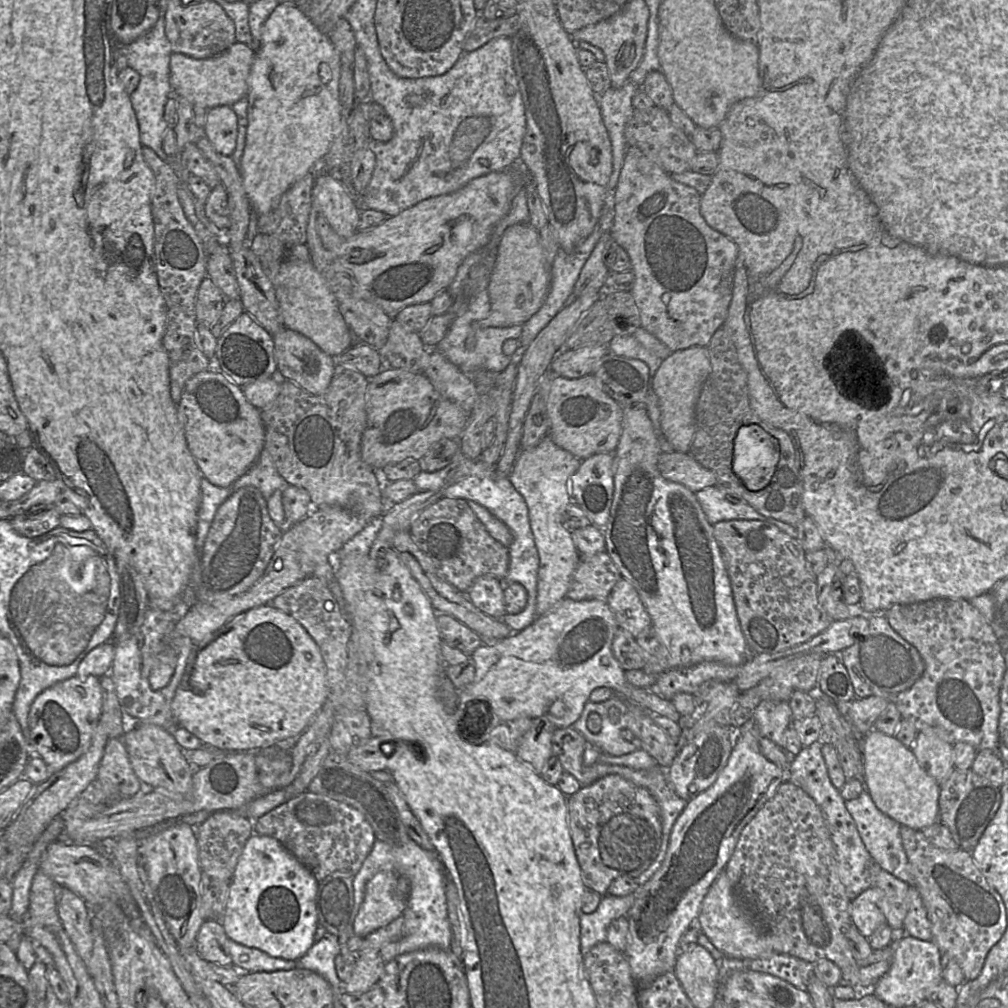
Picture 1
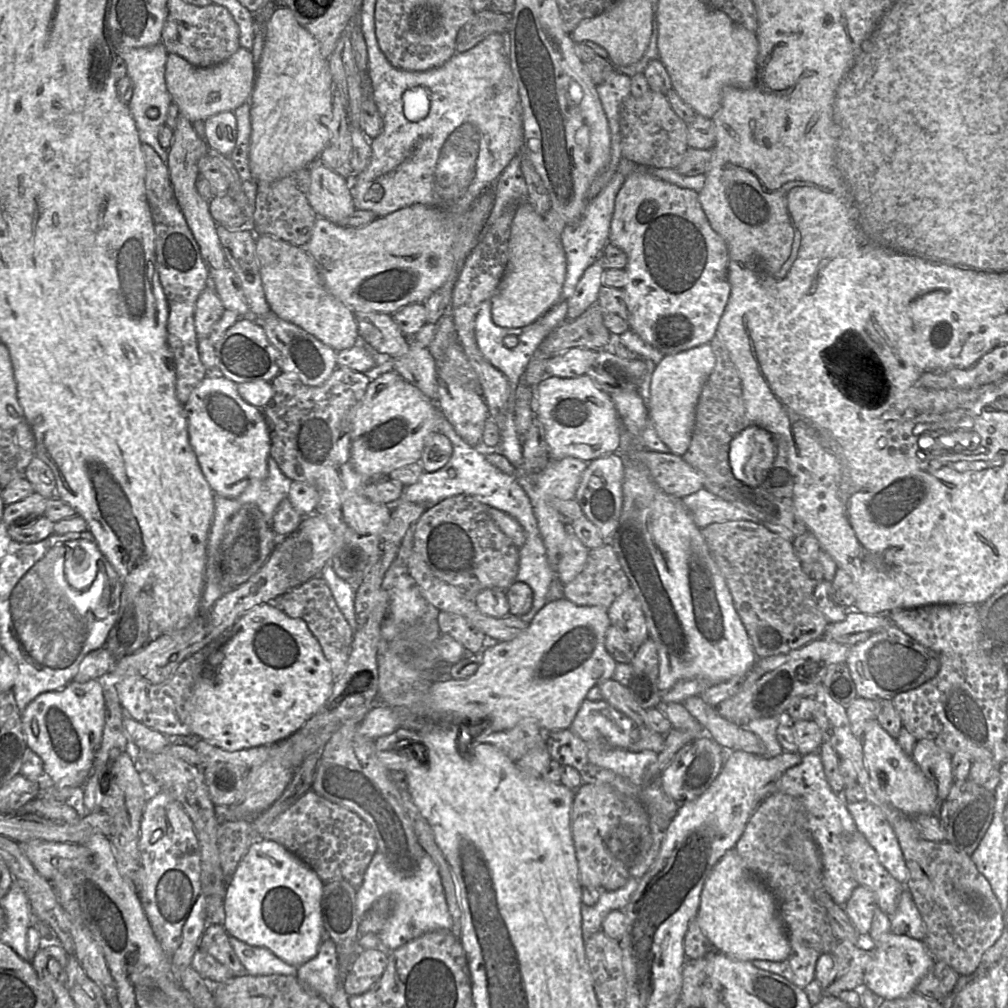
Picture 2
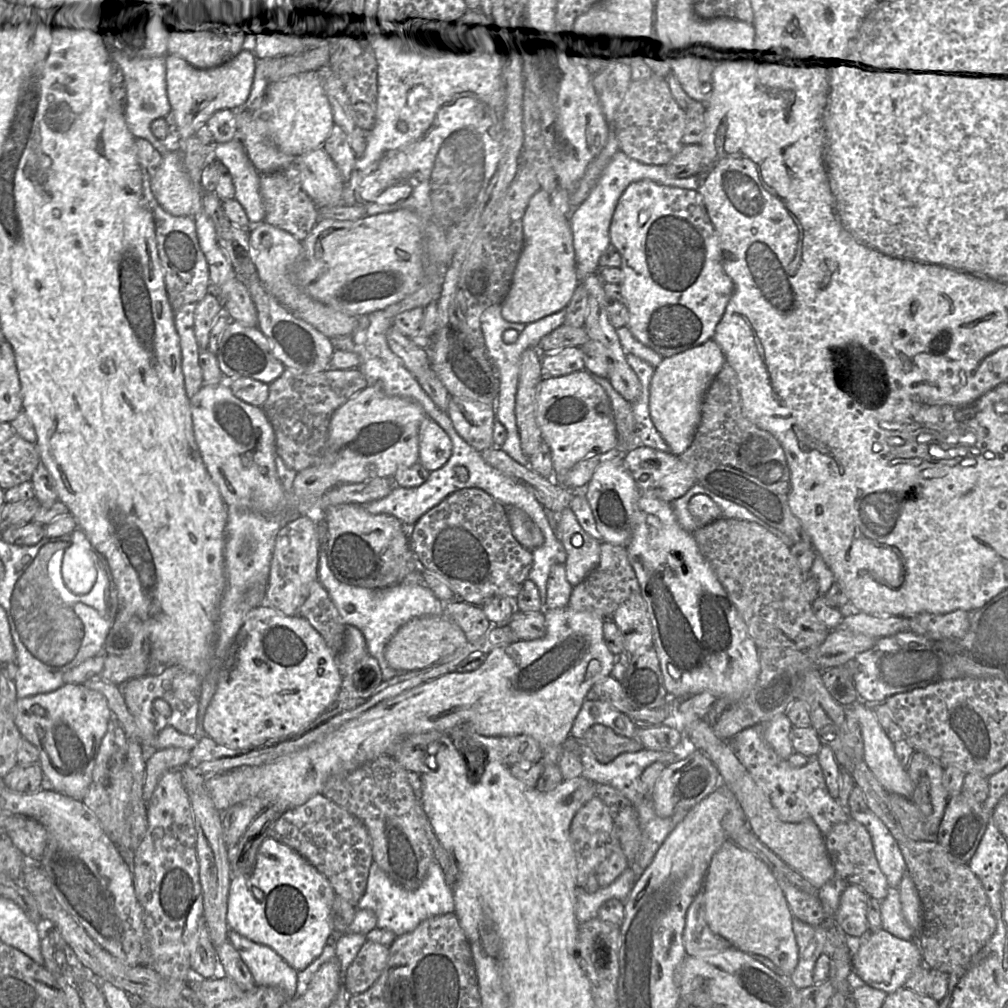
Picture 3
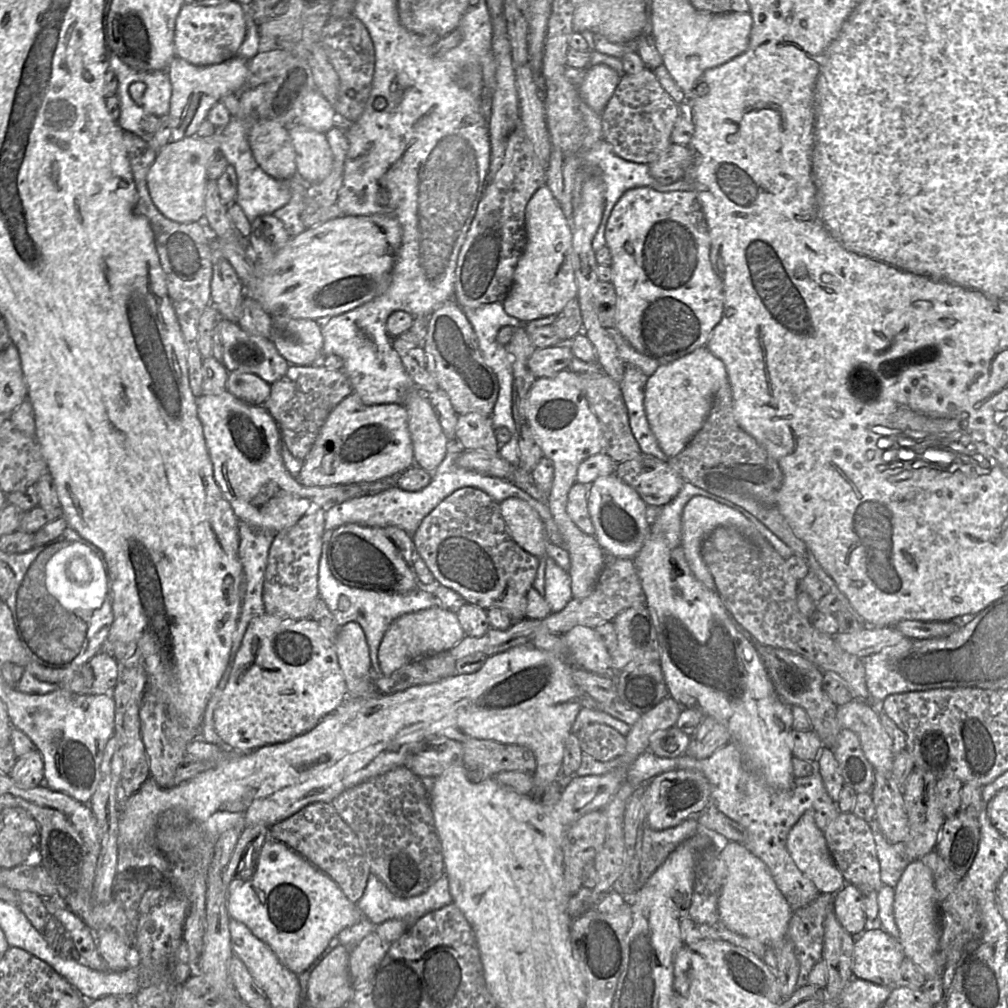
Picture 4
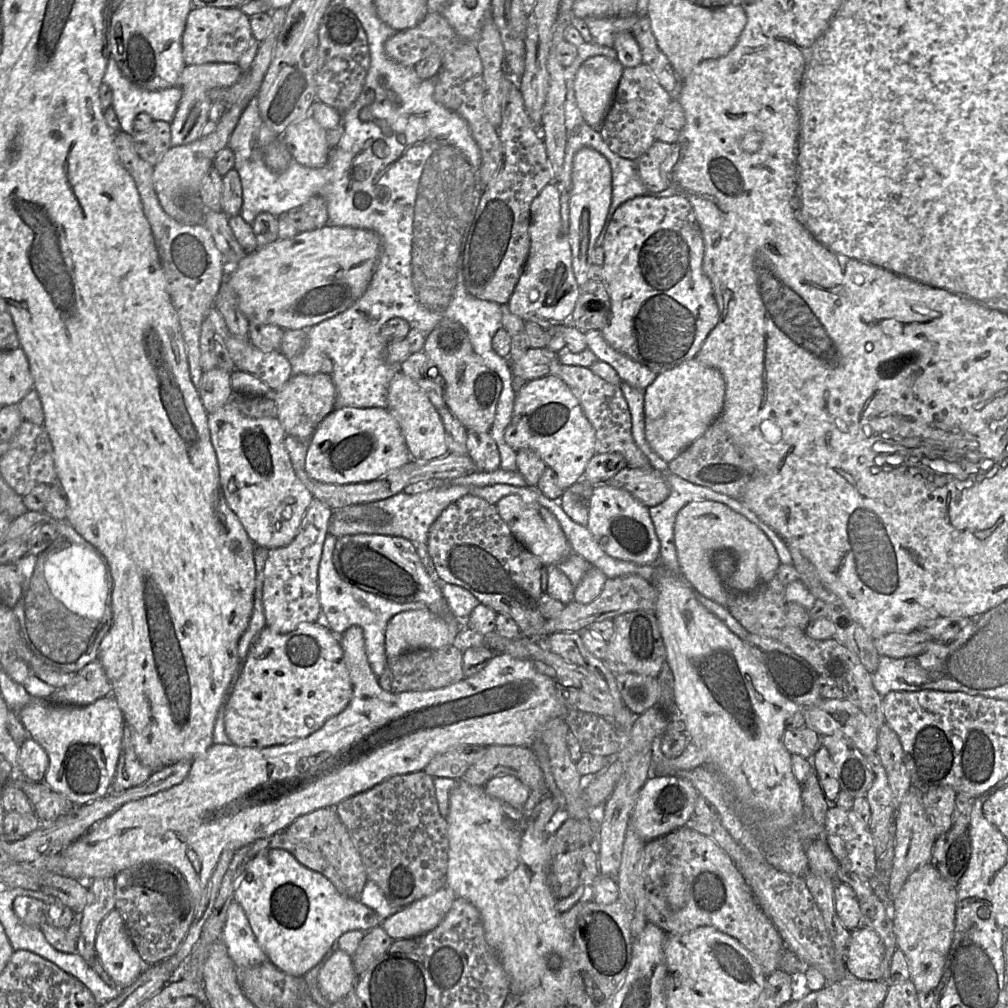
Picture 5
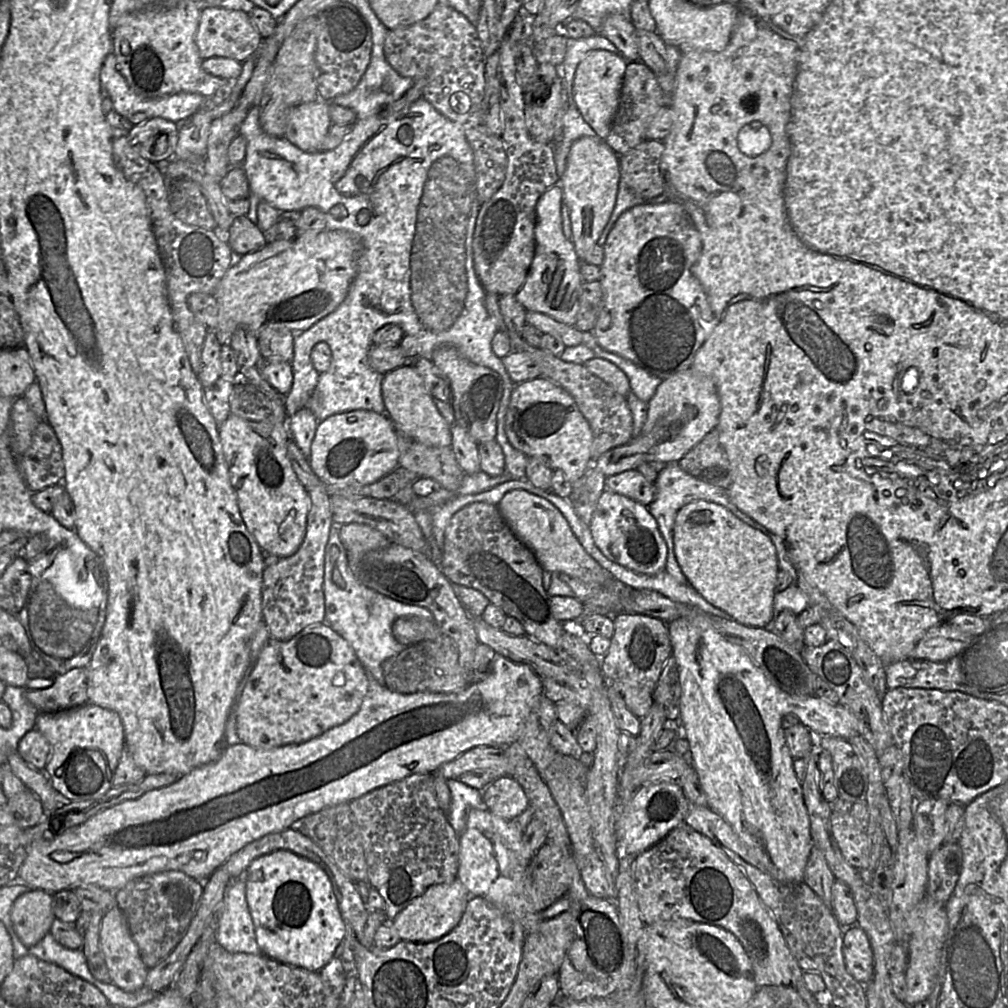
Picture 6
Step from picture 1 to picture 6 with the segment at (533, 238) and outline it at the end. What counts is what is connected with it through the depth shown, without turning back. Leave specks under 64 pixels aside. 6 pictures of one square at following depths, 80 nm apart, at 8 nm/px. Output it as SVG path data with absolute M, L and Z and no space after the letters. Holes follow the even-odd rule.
M557 184L543 193L537 201L534 257L526 279L515 294L515 298L526 311L542 313L556 321L575 326L583 280L572 240L566 239L562 232L562 200L562 188Z

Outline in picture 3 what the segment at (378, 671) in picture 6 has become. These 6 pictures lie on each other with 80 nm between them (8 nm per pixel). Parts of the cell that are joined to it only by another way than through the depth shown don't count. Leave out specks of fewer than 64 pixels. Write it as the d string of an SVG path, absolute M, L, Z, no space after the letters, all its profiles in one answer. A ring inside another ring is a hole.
M326 538L318 561L318 580L326 589L331 601L339 612L345 625L358 628L363 634L368 648L379 664L384 681L390 680L399 673L391 668L384 657L384 649L396 631L409 620L421 616L440 616L444 603L430 588L419 581L404 581L388 588L363 588L349 585L338 580L332 573L326 556Z

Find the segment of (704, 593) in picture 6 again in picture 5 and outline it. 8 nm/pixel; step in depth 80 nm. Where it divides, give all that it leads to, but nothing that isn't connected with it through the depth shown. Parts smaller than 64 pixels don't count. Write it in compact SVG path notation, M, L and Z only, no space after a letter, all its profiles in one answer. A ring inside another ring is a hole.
M711 500L690 502L679 511L674 526L674 540L680 575L698 593L724 607L729 590L753 590L776 577L780 565L773 544L762 530L727 505ZM720 550L729 550L736 558L735 569L727 579L727 585L713 563L713 555Z

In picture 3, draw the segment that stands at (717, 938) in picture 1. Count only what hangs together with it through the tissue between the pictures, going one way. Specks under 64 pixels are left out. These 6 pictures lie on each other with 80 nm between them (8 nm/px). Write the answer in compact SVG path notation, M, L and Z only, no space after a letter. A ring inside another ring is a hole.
M726 840L713 855L703 884L706 921L710 929L730 942L731 946L752 956L770 959L783 973L790 977L798 963L798 947L792 931L793 915L770 869L754 854L731 840Z

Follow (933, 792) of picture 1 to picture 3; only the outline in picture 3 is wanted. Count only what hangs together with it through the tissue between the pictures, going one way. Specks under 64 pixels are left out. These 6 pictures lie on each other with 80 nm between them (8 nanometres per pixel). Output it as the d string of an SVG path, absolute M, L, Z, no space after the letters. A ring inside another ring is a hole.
M858 698L858 700L850 706L844 707L851 707L853 709L855 716L860 724L861 735L863 739L863 756L865 763L867 764L871 772L874 774L874 776L877 778L877 780L880 782L880 784L885 790L911 799L912 794L914 792L914 785L908 775L907 769L901 765L900 761L896 757L894 743L889 739L889 737L881 727L880 723L877 721L877 718L873 712L871 705L866 704Z

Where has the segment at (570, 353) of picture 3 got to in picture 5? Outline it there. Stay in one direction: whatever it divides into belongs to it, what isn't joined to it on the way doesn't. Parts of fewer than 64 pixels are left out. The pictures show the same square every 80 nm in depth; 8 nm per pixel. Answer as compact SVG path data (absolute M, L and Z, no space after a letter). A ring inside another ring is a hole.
M529 348L520 359L510 362L511 372L524 382L532 381L549 375L551 363L558 360L558 354L547 348Z

